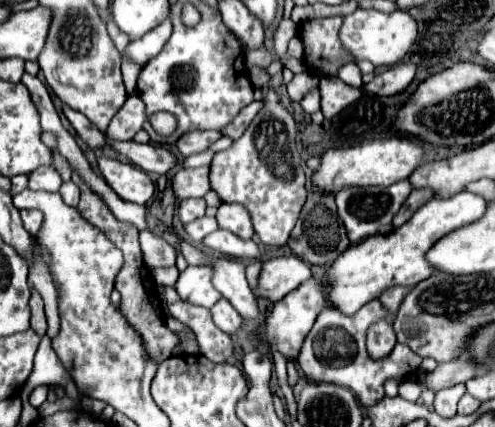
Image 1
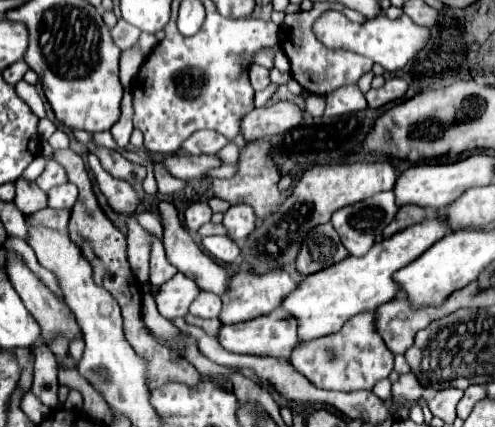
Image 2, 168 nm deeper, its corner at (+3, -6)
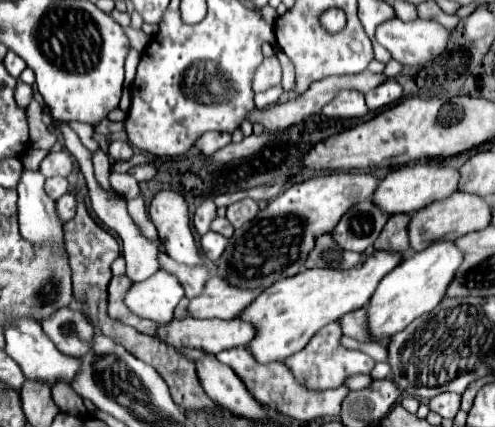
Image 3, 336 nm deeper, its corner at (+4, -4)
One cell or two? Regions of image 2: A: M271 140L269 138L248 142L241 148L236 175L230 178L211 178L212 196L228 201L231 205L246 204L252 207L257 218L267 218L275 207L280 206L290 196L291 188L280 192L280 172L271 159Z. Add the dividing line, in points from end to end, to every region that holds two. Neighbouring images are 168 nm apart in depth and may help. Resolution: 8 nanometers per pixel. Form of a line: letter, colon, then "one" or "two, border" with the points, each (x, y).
A: one

